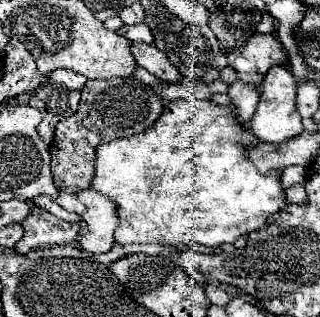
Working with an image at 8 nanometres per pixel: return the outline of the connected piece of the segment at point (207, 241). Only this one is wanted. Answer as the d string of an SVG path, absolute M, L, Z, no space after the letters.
M184 98L184 100L176 100L172 104L166 104L162 116L146 132L134 134L130 138L118 138L118 140L112 140L110 144L98 146L96 172L94 172L92 188L106 194L108 198L112 198L116 202L116 206L118 206L120 226L118 226L118 230L114 234L116 242L118 244L164 244L164 246L174 246L174 248L182 248L182 246L188 246L188 244L200 244L200 246L218 248L220 244L226 244L226 242L232 244L240 236L248 236L250 232L264 228L270 222L270 218L280 218L280 210L286 206L286 188L282 186L282 180L280 180L282 172L270 170L268 174L262 174L258 168L254 168L252 160L248 158L248 150L256 148L258 142L260 140L252 134L252 130L236 120L232 106L220 106L220 104L214 104L212 100Z

